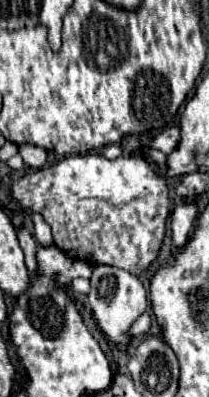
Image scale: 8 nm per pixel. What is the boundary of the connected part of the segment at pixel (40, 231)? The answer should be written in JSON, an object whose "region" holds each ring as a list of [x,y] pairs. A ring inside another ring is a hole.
{"region":[[[32,213],[32,221],[34,222],[34,237],[42,246],[54,245],[51,228],[44,221],[40,213]]]}

